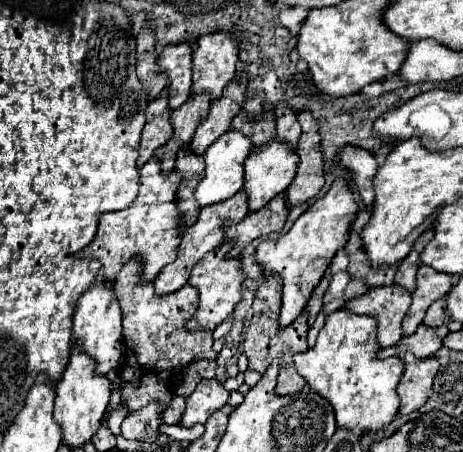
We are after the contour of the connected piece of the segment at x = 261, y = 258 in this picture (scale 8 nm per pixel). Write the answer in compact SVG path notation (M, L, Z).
M337 179L333 181L331 189L327 191L327 195L323 195L321 199L317 199L295 223L293 227L279 239L265 239L259 243L257 247L257 261L261 263L261 267L265 269L265 273L269 275L281 275L285 285L283 285L283 309L281 309L281 327L287 327L301 311L303 307L307 305L309 297L311 297L311 291L317 287L317 283L321 281L325 269L331 265L331 259L333 255L337 253L339 247L343 247L349 239L349 231L351 231L351 223L353 223L353 217L357 215L359 211L359 205L355 203L353 199L353 191L349 189L347 181L345 179Z

